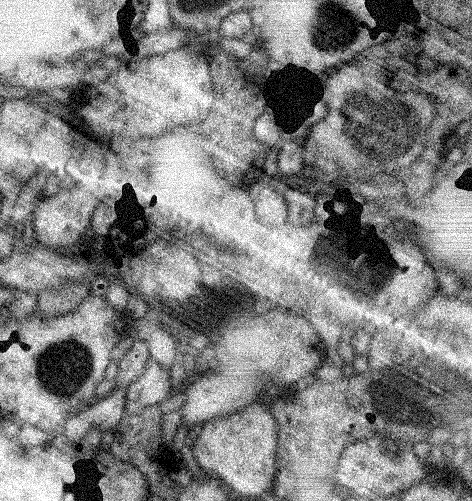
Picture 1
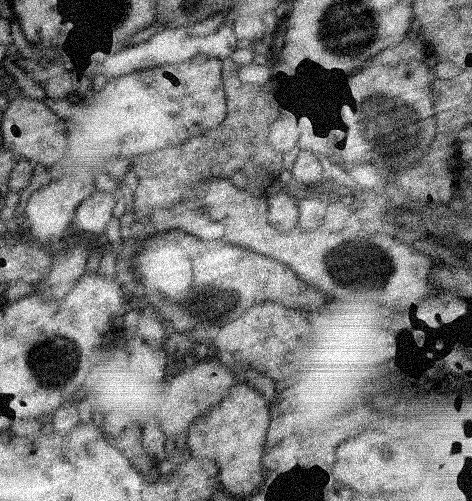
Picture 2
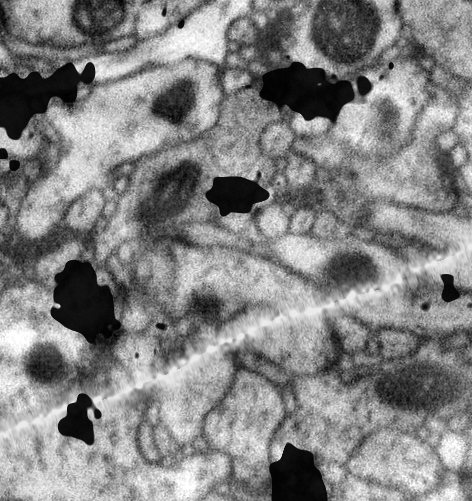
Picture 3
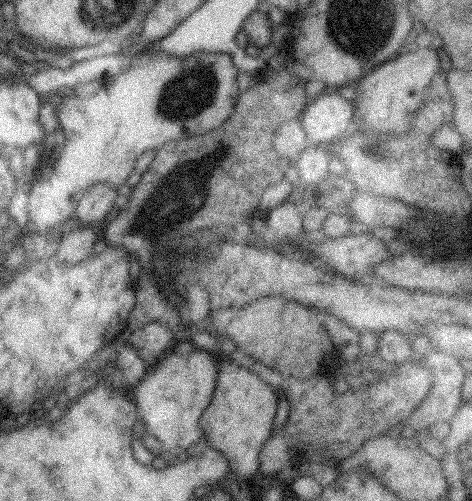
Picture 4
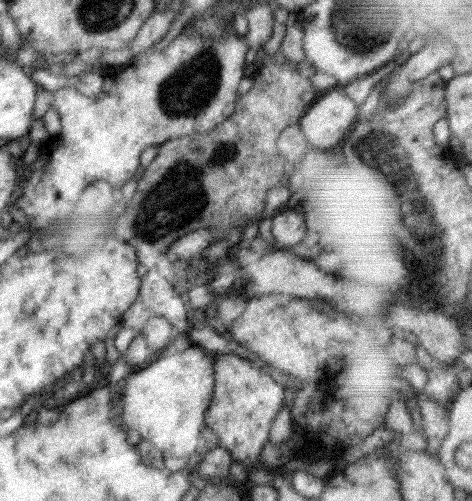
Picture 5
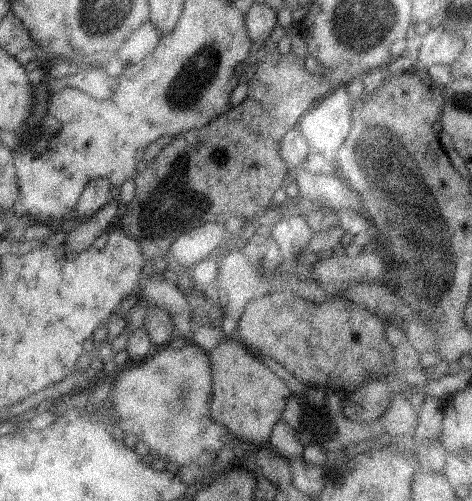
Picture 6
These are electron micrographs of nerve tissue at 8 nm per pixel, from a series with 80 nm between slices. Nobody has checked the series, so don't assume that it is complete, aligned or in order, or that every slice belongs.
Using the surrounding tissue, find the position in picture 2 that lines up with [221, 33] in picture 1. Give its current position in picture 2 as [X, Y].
[232, 38]

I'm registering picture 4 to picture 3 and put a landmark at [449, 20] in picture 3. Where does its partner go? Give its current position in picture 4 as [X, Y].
[459, 16]

